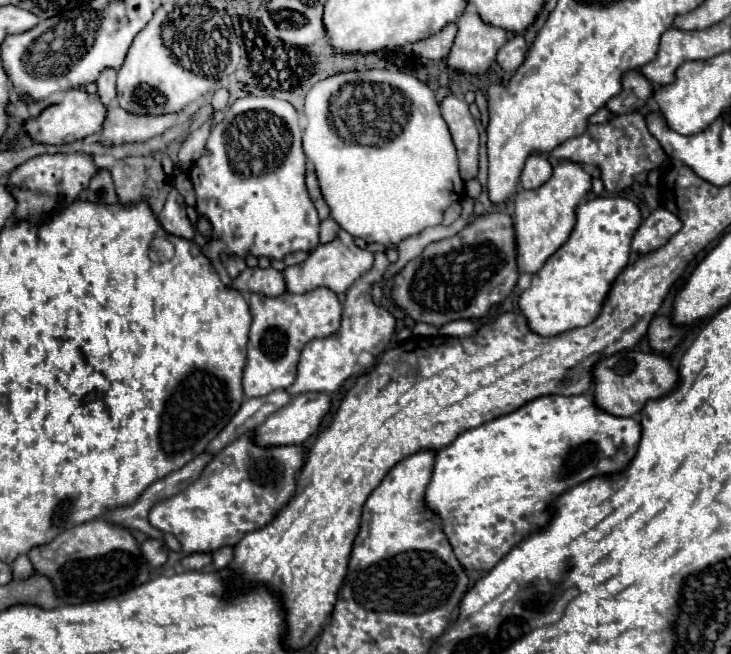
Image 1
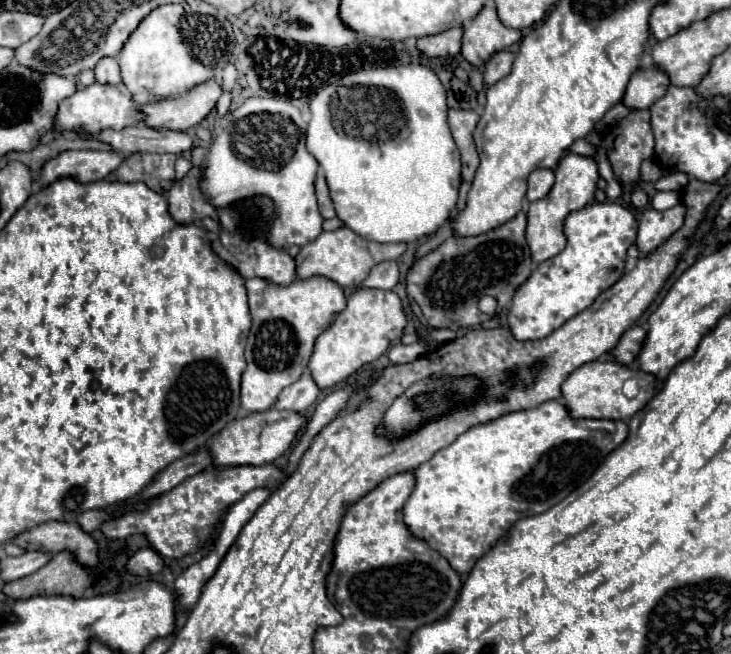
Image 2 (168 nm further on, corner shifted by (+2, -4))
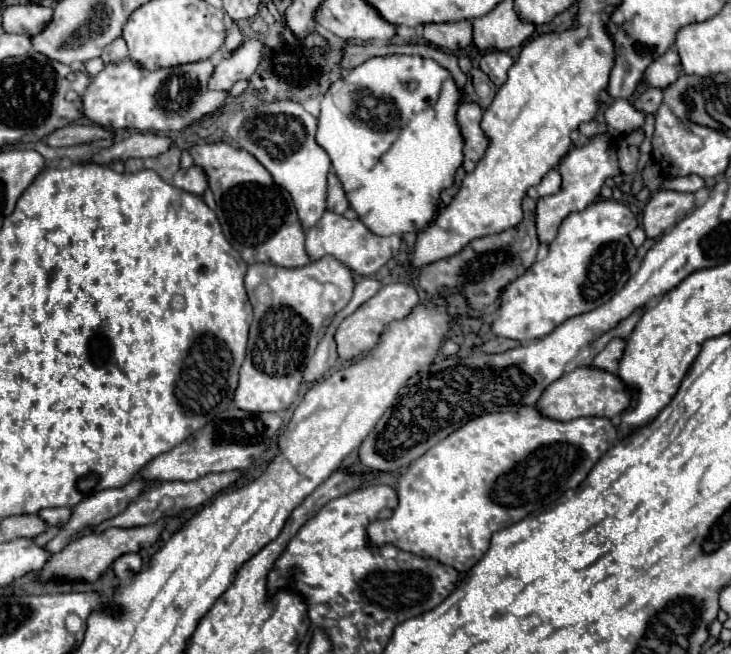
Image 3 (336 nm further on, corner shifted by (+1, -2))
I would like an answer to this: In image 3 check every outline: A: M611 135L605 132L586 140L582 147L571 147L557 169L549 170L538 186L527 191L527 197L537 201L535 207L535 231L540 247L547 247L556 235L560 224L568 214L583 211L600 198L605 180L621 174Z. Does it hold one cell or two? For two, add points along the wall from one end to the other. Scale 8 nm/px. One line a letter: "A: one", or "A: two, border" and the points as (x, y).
A: two, border (557, 169), (561, 179), (559, 190), (550, 195), (539, 197), (536, 200)

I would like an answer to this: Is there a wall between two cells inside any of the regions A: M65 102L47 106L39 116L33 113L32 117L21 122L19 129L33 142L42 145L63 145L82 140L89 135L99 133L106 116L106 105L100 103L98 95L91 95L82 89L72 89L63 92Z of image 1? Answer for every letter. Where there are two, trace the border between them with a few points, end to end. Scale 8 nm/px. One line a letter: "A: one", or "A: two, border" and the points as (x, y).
A: one

